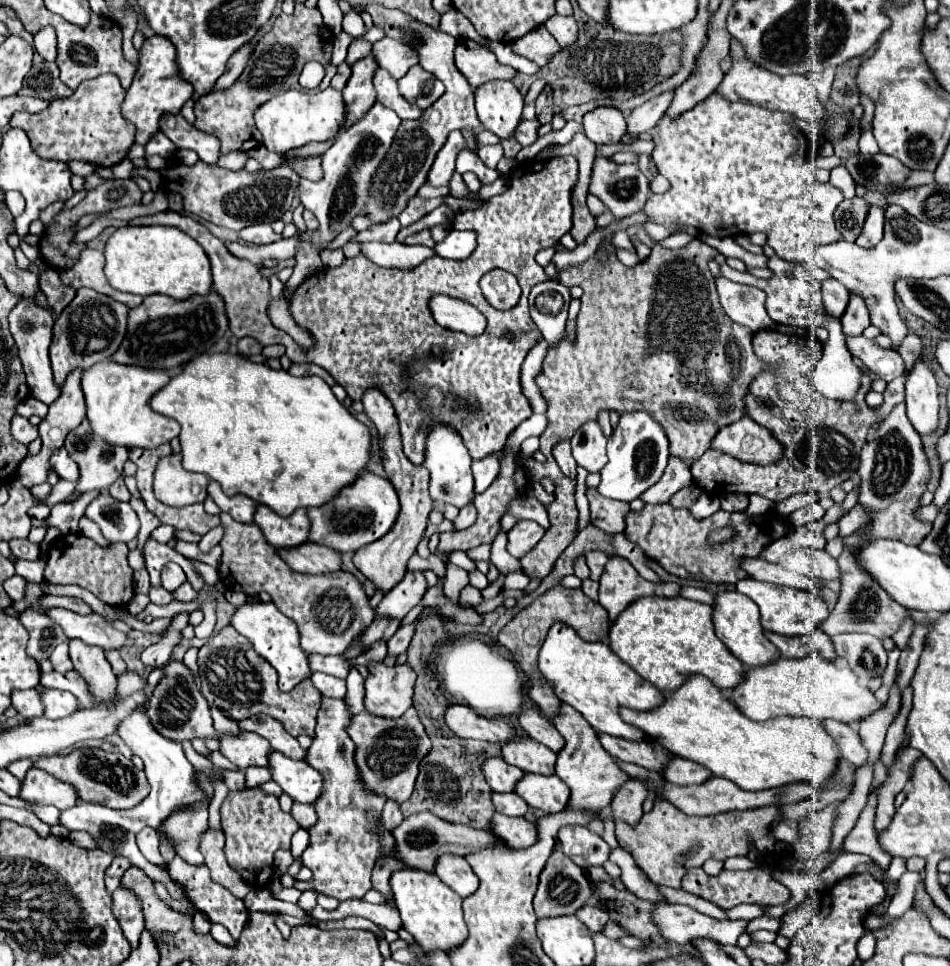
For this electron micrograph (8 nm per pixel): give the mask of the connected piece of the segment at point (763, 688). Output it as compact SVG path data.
M815 656L801 660L777 658L767 666L749 668L745 676L747 678L743 678L735 690L727 692L727 698L739 706L745 716L757 722L765 722L777 716L805 716L819 722L833 718L851 724L873 716L885 706L885 702L879 702L877 696L865 684L861 684L849 666L827 662Z

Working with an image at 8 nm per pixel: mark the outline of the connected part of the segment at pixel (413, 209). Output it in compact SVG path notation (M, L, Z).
M415 196L415 198L409 200L407 210L403 210L403 214L399 216L399 222L401 222L403 228L407 228L407 226L415 224L417 220L421 220L423 216L427 216L429 212L433 212L433 210L435 210L437 206L441 206L441 204L443 204L443 198L431 198L431 200L425 200L425 198Z

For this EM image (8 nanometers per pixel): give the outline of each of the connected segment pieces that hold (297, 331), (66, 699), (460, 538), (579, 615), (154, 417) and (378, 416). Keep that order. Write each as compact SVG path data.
M271 276L271 302L269 302L269 318L271 318L271 324L275 324L279 330L287 332L293 340L299 342L301 348L309 350L309 346L313 344L311 336L295 324L295 320L291 318L291 312L289 312L289 302L281 296L283 294L283 282L277 278L277 276Z
M45 688L45 692L41 692L41 700L45 706L45 716L49 720L59 720L59 718L67 718L73 712L79 710L79 702L75 702L73 694L63 692L63 690L53 690L53 688Z
M511 452L511 454L505 454L501 458L501 470L495 478L495 482L483 492L483 494L477 494L475 496L475 508L477 508L477 522L475 526L467 528L467 530L453 530L453 532L445 532L441 534L441 542L439 542L439 550L443 552L451 552L451 550L471 550L479 544L493 544L495 536L501 532L501 516L509 510L509 502L517 498L517 488L519 490L525 490L527 486L527 478L523 474L523 468L521 468L521 462L517 460L517 454Z
M555 586L549 592L545 592L543 596L539 596L533 604L523 608L509 624L505 624L499 632L499 636L497 636L499 644L513 652L515 662L527 674L527 678L529 678L529 696L541 708L541 712L547 714L547 716L557 714L561 702L559 702L559 698L555 698L555 692L551 690L551 684L543 678L543 674L539 674L537 654L539 654L539 646L543 646L543 638L547 636L549 626L553 626L555 622L563 622L567 626L573 626L573 630L587 642L599 642L607 636L607 610L601 604L589 600L583 594L583 590L569 590L565 586Z
M99 362L83 372L81 386L87 400L87 420L97 436L125 448L153 450L179 436L179 424L173 418L161 416L151 410L149 400L159 392L171 376L165 370L123 366L115 362Z
M367 388L363 398L361 398L365 412L369 416L369 420L373 420L373 424L379 430L379 444L381 444L381 458L383 458L383 468L387 472L389 482L393 484L399 502L401 502L401 512L399 518L395 522L395 526L391 528L391 532L387 536L383 536L381 540L363 546L361 550L355 552L353 556L353 564L355 568L373 582L375 590L387 594L393 586L397 586L407 570L407 562L409 558L415 554L419 540L423 538L423 532L427 528L427 516L433 508L433 500L429 496L429 474L423 466L415 466L407 460L407 456L401 450L401 434L399 434L399 422L395 416L395 408L391 406L391 400L379 390L379 388Z

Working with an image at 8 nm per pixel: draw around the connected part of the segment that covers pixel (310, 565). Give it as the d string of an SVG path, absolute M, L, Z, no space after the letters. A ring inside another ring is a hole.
M307 542L299 548L279 550L279 554L297 572L325 574L325 572L341 570L341 554L337 550L331 550L331 548L321 546L321 544Z

